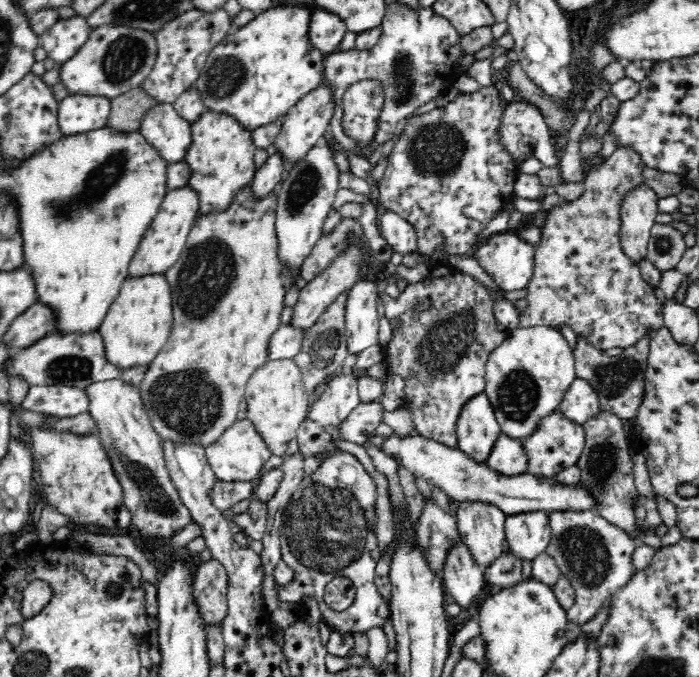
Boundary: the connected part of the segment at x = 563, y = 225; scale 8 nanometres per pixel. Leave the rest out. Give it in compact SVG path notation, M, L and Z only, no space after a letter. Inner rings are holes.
M617 145L613 154L600 166L596 166L583 179L584 194L578 200L559 203L538 217L542 228L542 240L534 246L535 270L530 284L526 308L520 312L520 325L570 326L574 332L584 337L594 346L608 350L633 346L644 336L649 336L664 327L663 304L658 302L654 288L641 275L638 265L622 252L620 244L620 212L624 196L634 188L645 186L644 170L646 163L642 153L632 145Z

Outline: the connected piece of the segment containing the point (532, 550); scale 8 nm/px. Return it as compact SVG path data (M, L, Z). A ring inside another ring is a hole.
M545 511L508 515L505 532L512 553L529 561L546 550L553 538L549 514Z

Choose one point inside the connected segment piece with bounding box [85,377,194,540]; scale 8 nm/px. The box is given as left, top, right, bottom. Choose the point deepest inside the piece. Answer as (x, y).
(134, 447)

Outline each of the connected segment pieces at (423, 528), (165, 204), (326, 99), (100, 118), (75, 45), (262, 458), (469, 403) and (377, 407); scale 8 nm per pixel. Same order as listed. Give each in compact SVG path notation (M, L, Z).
M424 498L417 532L421 536L421 544L426 549L432 569L441 577L446 549L454 542L458 542L458 538L460 538L455 515L438 508L438 504L433 498Z
M186 184L170 189L166 193L158 214L154 217L148 230L146 230L140 246L138 246L137 251L134 253L129 267L129 274L165 273L168 268L172 268L186 244L187 236L192 230L199 211L200 193L194 187Z
M320 83L316 88L301 96L296 104L293 104L284 117L284 125L280 135L275 138L276 150L286 157L286 168L289 169L298 159L301 159L305 152L308 152L322 138L329 135L330 126L334 117L336 99L332 97L332 85Z
M74 93L60 102L59 125L64 136L84 134L107 126L112 112L111 98Z
M86 17L62 18L39 36L39 46L46 51L48 59L64 64L87 42L90 32L92 28Z
M247 418L234 421L218 437L218 440L206 445L205 457L215 473L216 479L223 480L223 482L246 480L254 483L264 464L272 458L272 451L266 444L264 437L257 431L254 423Z
M486 391L476 393L462 405L457 420L457 448L462 452L484 464L500 433L494 407Z
M380 399L361 401L340 424L340 439L363 446L367 440L382 430L382 420L384 420L384 404Z

